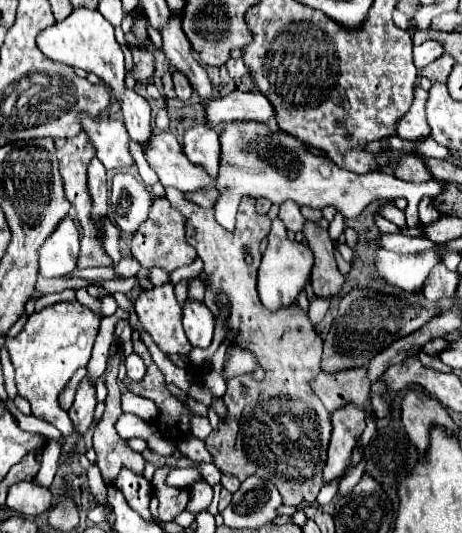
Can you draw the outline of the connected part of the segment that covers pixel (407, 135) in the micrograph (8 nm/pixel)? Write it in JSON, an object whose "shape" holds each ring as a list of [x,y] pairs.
{"shape":[[[422,87],[414,89],[414,101],[412,107],[408,109],[408,113],[398,119],[396,123],[396,133],[404,139],[418,139],[422,135],[430,135],[430,127],[426,123],[426,113],[424,113],[424,105],[426,105],[426,95],[428,91],[424,91]]]}

